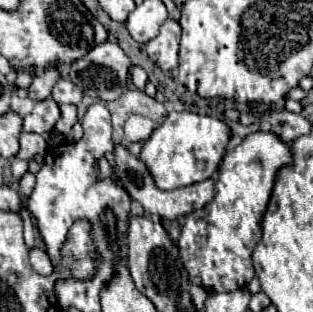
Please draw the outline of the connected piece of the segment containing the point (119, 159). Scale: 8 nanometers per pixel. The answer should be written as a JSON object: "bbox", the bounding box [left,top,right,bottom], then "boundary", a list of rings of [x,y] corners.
{"bbox":[110,144,214,220],"boundary":[[[122,144],[114,146],[114,162],[116,164],[112,168],[110,178],[116,182],[116,186],[124,188],[130,194],[132,200],[142,204],[146,214],[160,216],[160,218],[166,218],[166,220],[176,220],[176,218],[186,216],[186,214],[190,214],[194,210],[200,210],[200,206],[206,206],[214,198],[214,182],[212,180],[204,180],[204,182],[198,182],[198,184],[182,186],[182,188],[176,188],[176,190],[160,190],[152,182],[152,176],[148,174],[148,168],[144,166],[144,162],[140,162],[138,156],[132,156],[130,150],[126,146],[122,146]]]}

